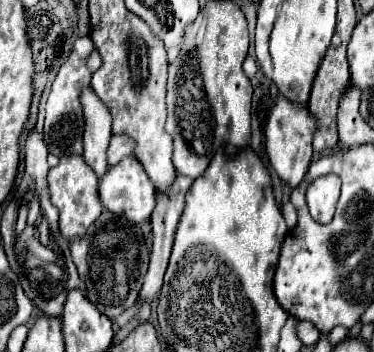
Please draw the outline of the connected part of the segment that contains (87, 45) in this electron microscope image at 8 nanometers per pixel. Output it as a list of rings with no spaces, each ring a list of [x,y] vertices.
[[[85,33],[77,37],[71,55],[61,65],[45,109],[45,133],[47,133],[47,145],[49,153],[57,157],[71,157],[71,155],[83,155],[83,109],[79,101],[81,87],[85,87],[91,81],[91,71],[87,67],[87,57],[95,51],[95,43],[91,39],[91,33]]]

